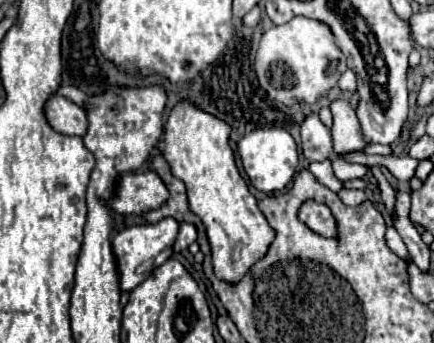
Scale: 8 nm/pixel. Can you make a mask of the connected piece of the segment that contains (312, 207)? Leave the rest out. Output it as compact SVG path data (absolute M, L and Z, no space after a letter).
M306 202L300 208L300 218L312 230L318 230L322 236L336 236L336 222L328 206L318 202Z

